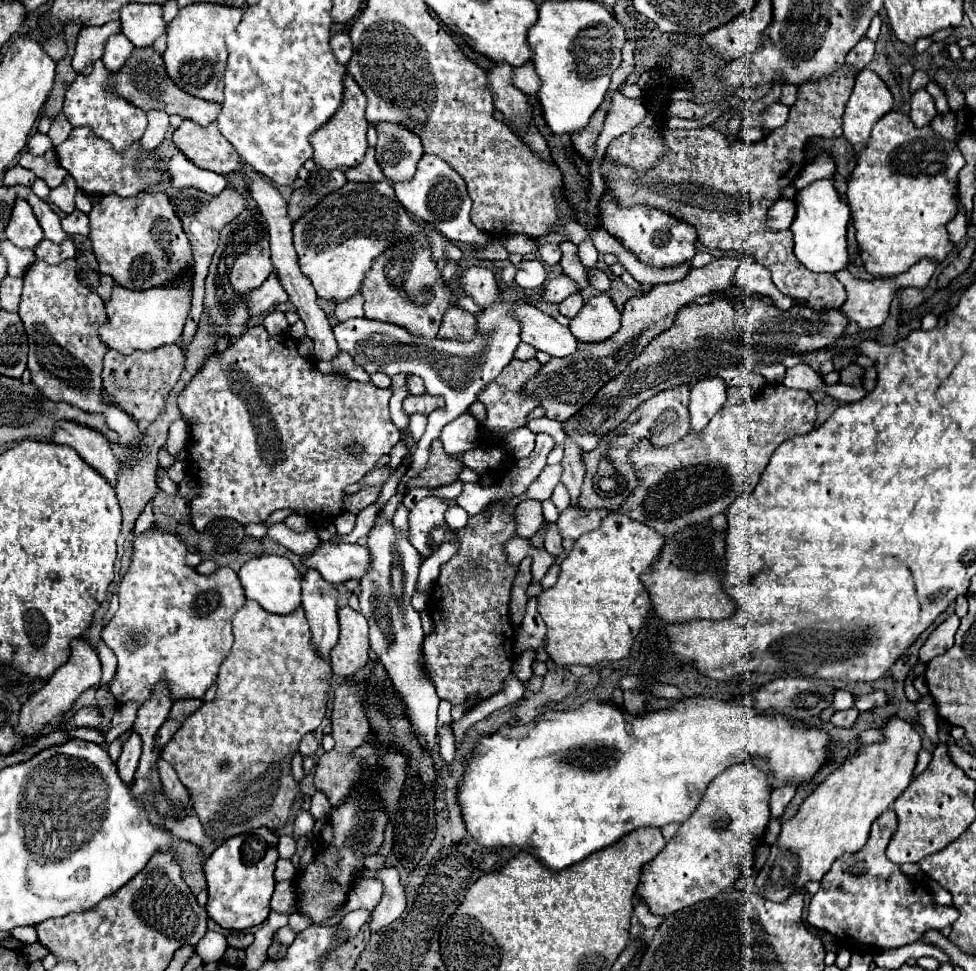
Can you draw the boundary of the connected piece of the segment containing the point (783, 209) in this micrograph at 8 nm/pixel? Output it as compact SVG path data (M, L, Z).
M782 197L770 209L768 225L772 229L788 229L792 225L792 221L794 221L794 215L796 215L796 201L794 201L794 197L790 197L790 199Z

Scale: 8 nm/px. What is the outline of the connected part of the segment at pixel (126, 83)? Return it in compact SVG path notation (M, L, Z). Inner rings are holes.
M154 47L136 49L136 53L132 53L132 61L128 65L124 65L124 69L120 69L120 73L112 73L112 85L116 85L116 91L120 91L120 95L124 99L128 99L128 103L132 103L144 111L158 109L158 111L166 111L168 115L180 115L182 119L192 119L200 125L208 125L208 123L216 121L216 117L220 113L218 103L210 103L210 101L192 97L192 95L184 93L178 85L174 85L174 81L168 77L168 73L164 69L162 55L156 53Z

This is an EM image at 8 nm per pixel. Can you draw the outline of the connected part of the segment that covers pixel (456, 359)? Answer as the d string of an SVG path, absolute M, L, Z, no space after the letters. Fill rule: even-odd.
M504 289L500 301L484 309L476 319L476 337L472 341L444 341L444 339L424 339L410 335L404 327L392 325L392 323L380 323L370 321L366 317L362 319L350 319L344 323L338 323L338 347L340 351L346 351L358 367L362 367L366 373L386 373L388 377L394 377L398 373L414 373L424 379L426 391L430 395L440 395L446 399L444 409L438 409L428 415L428 427L424 435L418 441L416 453L414 453L414 465L412 469L402 477L398 489L406 493L406 483L416 477L428 461L428 447L432 439L438 439L442 433L442 427L450 423L452 419L460 417L468 411L468 407L476 401L478 393L498 377L498 373L512 361L514 351L520 343L520 321L514 317L514 309L520 303L530 303L530 297L516 289Z

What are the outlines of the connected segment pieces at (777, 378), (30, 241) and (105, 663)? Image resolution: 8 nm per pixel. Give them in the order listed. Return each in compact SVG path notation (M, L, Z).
M772 363L772 365L756 365L754 371L758 375L762 375L768 383L782 383L786 369L782 365L778 365L778 363Z
M18 199L12 211L12 217L6 227L6 239L12 241L16 247L34 249L42 239L44 231L40 229L30 205L24 199Z
M100 639L97 652L102 666L102 677L99 686L107 685L112 679L117 667L117 659L111 649Z

